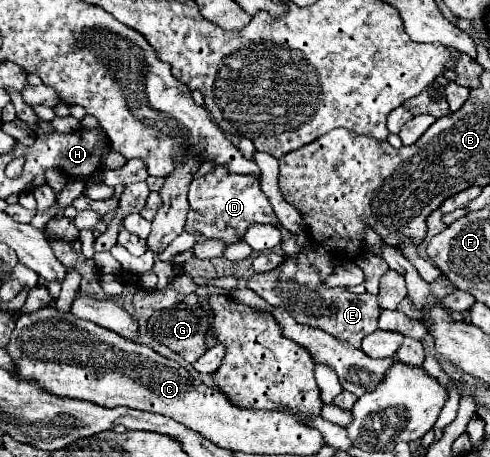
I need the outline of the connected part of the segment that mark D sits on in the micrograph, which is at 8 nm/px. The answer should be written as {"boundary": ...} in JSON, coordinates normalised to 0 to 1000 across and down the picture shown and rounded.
{"boundary":[[[431,370],[422,383],[398,387],[386,414],[386,449],[390,457],[382,470],[378,505],[418,523],[447,523],[459,536],[488,532],[512,492],[565,488],[565,475],[529,409],[529,392],[459,379],[459,370]]]}

